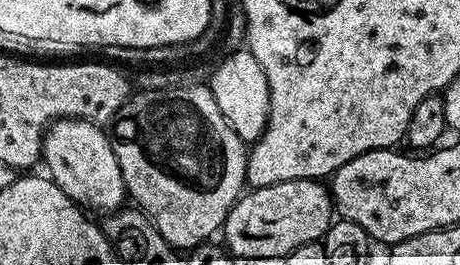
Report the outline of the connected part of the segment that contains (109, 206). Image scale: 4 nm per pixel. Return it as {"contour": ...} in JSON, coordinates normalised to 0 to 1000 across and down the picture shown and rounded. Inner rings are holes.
{"contour":[[[126,449],[98,498],[89,577],[104,672],[124,691],[161,766],[185,789],[222,781],[222,800],[243,804],[270,770],[263,762],[274,762],[276,725],[239,513],[220,494],[226,491],[213,468],[185,449]]]}

